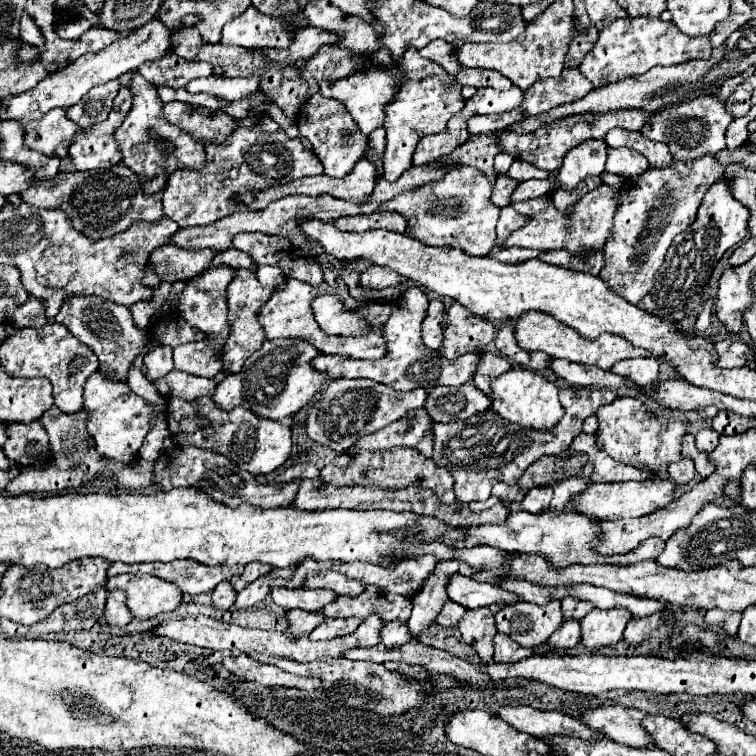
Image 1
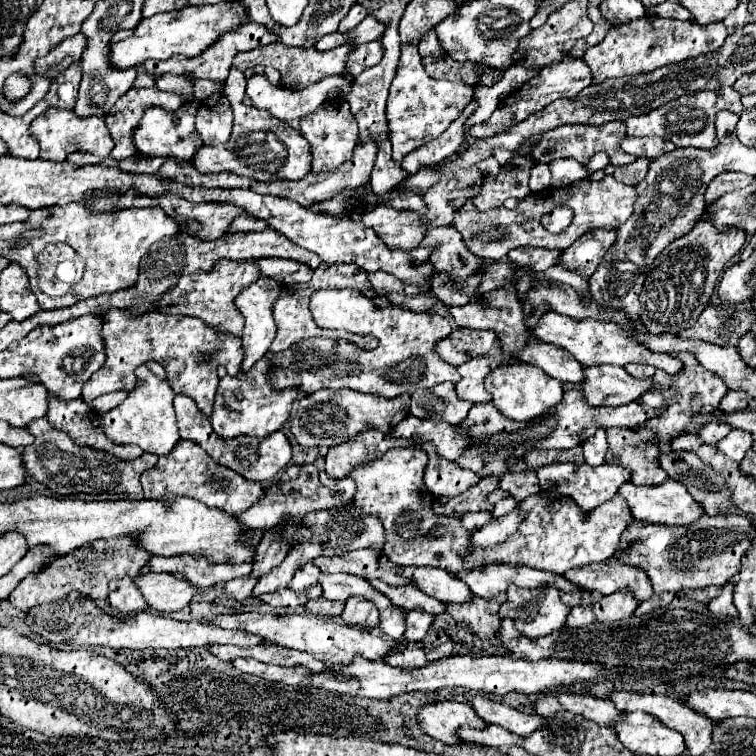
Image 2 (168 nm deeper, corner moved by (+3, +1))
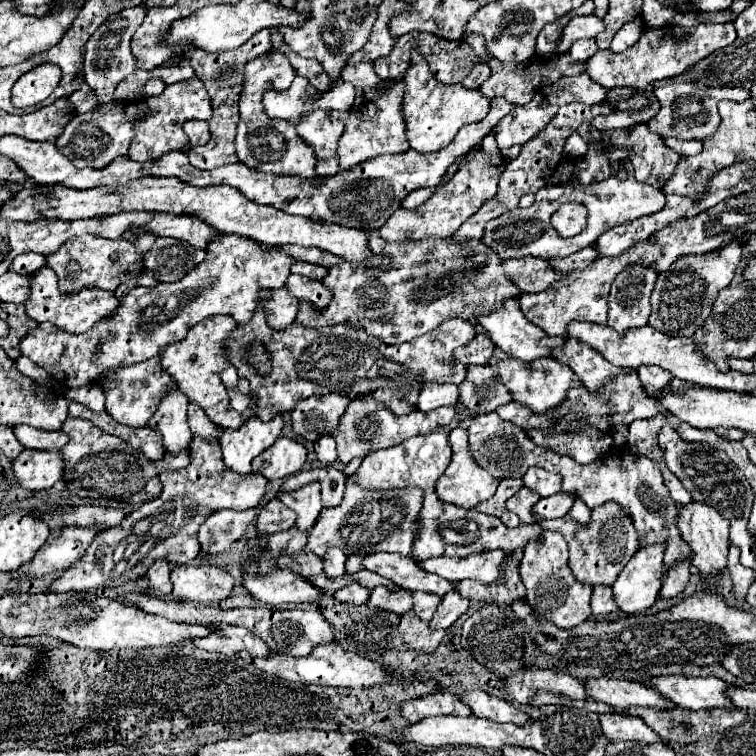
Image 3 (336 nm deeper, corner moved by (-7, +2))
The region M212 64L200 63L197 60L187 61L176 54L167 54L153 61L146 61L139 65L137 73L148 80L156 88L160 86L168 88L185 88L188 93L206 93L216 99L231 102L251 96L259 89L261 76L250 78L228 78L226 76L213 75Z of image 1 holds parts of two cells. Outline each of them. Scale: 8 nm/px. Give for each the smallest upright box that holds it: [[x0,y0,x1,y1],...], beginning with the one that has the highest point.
[[137,54,213,88],[186,75,261,102]]

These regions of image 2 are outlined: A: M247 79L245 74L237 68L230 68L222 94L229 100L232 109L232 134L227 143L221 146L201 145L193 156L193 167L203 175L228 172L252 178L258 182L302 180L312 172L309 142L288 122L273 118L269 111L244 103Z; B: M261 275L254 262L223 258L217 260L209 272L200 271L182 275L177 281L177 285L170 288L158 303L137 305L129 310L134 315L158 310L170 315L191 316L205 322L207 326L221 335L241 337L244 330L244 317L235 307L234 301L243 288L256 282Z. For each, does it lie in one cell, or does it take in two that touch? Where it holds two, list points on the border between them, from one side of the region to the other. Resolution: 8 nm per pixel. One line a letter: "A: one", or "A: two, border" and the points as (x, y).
A: one
B: one

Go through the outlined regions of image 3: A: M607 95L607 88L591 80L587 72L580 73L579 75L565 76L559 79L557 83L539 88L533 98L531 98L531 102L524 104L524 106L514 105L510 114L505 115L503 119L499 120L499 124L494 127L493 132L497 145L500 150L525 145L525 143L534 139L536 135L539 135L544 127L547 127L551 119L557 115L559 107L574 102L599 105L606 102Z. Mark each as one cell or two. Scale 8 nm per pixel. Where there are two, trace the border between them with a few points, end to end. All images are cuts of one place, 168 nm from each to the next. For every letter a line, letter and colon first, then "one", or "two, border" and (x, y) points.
A: one

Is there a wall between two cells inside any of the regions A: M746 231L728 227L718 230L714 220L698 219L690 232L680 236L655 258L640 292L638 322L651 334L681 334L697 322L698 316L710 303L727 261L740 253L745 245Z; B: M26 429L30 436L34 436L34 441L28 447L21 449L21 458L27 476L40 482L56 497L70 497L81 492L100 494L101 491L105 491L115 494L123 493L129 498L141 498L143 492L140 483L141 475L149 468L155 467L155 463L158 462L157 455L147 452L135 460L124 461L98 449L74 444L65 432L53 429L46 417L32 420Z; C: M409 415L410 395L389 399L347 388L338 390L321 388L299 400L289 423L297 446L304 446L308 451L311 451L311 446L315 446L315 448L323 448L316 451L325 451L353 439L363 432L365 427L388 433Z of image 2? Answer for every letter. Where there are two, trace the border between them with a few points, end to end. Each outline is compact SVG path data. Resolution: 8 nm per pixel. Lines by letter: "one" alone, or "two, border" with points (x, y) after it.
A: one
B: one
C: one

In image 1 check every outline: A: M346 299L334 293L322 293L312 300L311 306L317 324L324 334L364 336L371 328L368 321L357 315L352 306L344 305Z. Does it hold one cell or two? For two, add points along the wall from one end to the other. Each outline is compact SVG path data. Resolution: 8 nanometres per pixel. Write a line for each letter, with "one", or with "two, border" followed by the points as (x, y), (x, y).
A: one

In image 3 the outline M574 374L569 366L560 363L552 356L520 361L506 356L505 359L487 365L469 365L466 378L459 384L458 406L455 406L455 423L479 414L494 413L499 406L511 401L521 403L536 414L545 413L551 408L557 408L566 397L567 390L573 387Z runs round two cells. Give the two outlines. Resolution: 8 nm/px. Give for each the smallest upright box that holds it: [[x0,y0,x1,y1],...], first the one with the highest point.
[[494,356,575,414],[455,363,513,423]]

